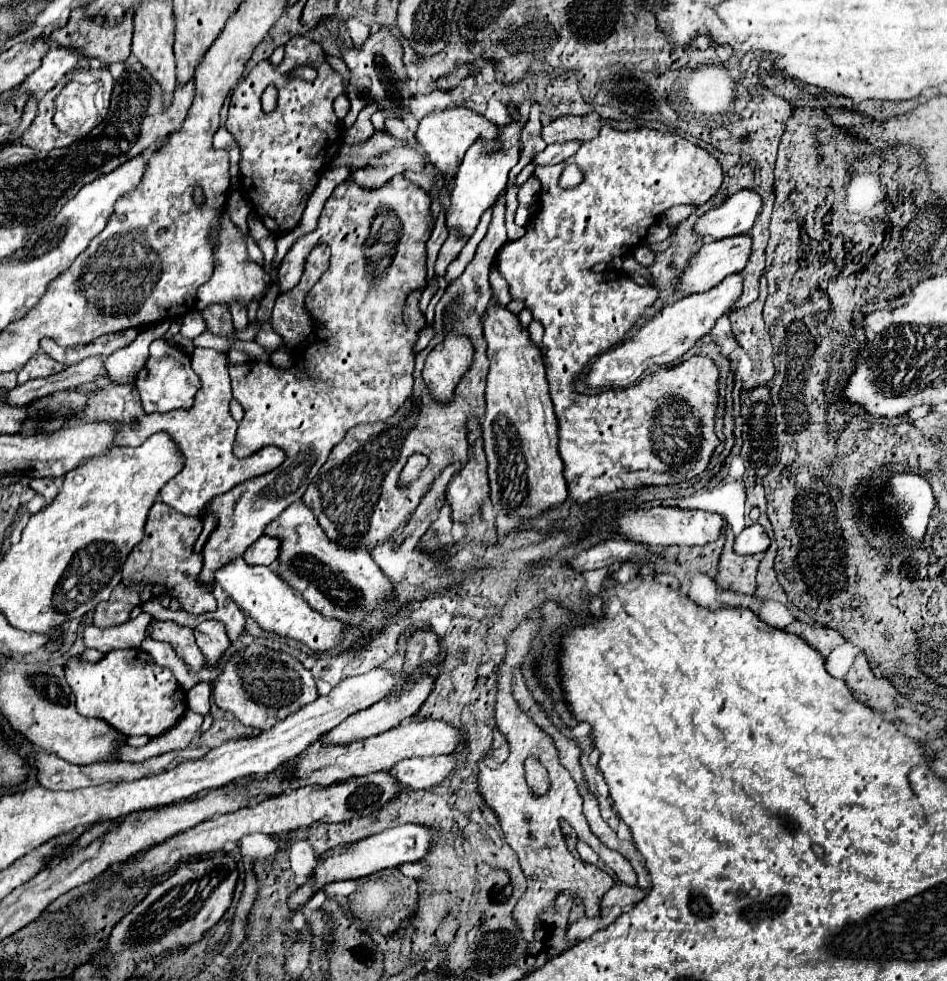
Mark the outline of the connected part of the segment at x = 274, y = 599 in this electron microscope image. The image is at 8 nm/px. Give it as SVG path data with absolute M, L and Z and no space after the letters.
M234 558L232 562L216 570L216 582L248 616L252 616L268 632L296 638L304 642L312 652L330 650L332 646L342 642L342 624L312 610L300 596L292 592L292 588L284 580L280 580L280 576L270 570L270 566L250 566L244 562L244 558Z

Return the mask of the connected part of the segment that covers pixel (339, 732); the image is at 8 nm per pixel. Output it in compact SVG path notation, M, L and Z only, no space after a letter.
M422 678L422 682L414 682L414 686L406 686L406 690L402 690L402 694L390 694L390 698L382 698L382 702L376 702L374 706L352 714L350 718L340 722L336 728L332 728L328 734L324 734L320 742L322 744L346 744L352 740L370 738L374 734L386 732L386 730L398 726L404 718L414 716L420 710L420 706L426 702L426 698L430 696L432 690L434 690L434 678Z

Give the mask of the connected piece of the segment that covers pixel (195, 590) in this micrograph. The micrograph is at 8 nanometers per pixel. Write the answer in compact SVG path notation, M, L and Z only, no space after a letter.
M156 500L146 518L144 538L134 546L128 560L122 566L122 582L114 588L110 600L100 602L94 608L94 624L100 628L118 626L128 620L130 612L144 602L168 594L180 602L180 608L190 614L206 614L216 610L216 600L210 584L198 584L202 570L202 554L194 552L194 544L202 532L202 522L184 514L176 514L164 502Z

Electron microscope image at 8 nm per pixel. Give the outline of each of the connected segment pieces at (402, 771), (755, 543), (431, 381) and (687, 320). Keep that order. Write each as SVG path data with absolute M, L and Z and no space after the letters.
M408 758L394 766L394 780L402 790L426 790L440 784L454 766L454 758Z
M752 524L744 528L734 540L736 554L758 554L758 552L764 552L768 546L770 546L770 540L760 524Z
M448 336L434 348L424 366L424 380L436 398L448 400L472 364L472 344L464 336Z
M734 274L730 278L724 278L718 286L710 288L702 294L692 294L686 298L680 298L668 306L664 306L654 318L650 318L632 338L622 340L616 348L600 354L586 370L584 384L588 388L600 388L600 386L612 386L612 388L626 388L638 380L638 376L658 364L666 366L678 360L686 350L690 350L696 340L700 340L716 320L730 310L730 306L740 298L742 294L742 276Z

